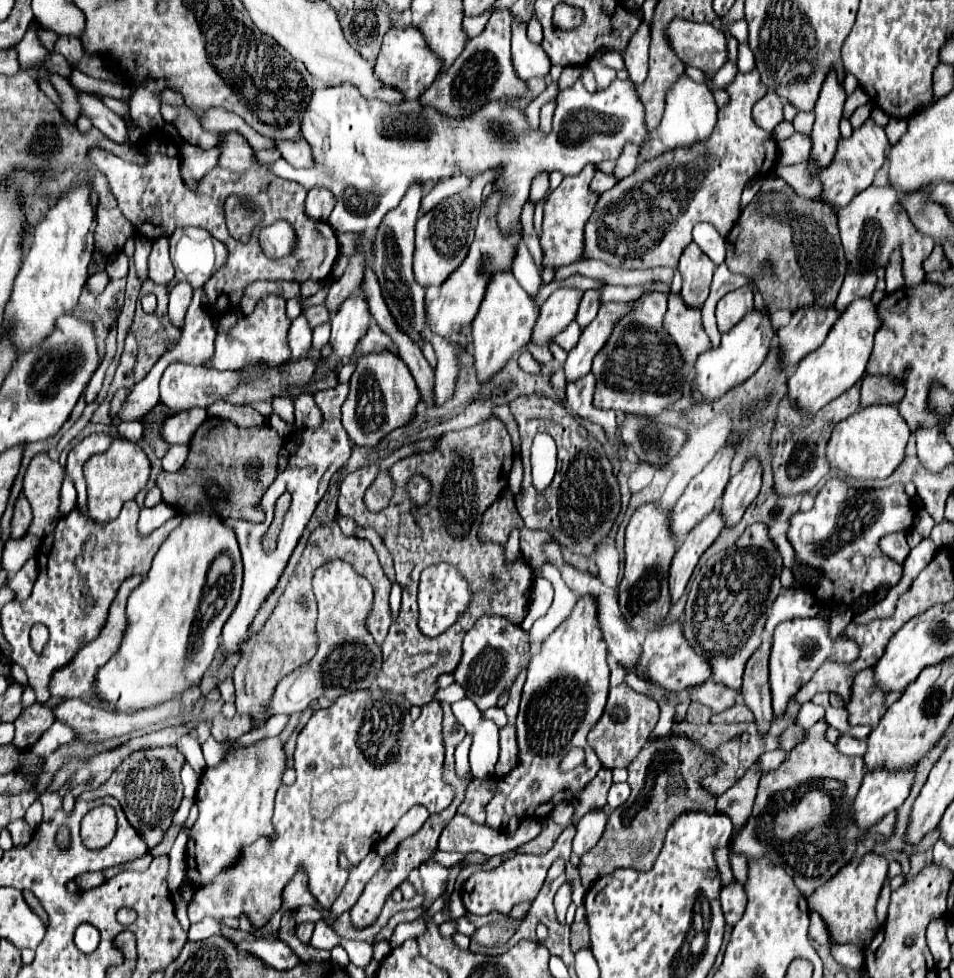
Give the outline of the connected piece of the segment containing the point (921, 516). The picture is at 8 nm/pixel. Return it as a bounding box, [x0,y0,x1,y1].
[913,509,935,537]

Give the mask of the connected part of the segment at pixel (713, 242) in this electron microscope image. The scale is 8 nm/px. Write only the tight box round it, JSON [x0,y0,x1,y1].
[693,223,725,265]

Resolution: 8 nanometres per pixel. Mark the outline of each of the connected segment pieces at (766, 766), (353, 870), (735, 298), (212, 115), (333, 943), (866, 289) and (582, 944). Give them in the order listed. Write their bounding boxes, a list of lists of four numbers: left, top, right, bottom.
[[759,749,787,773],[329,851,385,919],[717,285,753,333],[201,107,275,151],[309,921,343,951],[835,271,877,311],[570,922,591,954]]

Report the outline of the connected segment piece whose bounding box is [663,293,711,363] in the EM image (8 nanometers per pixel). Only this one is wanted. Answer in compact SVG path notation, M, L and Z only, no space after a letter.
M669 293L669 309L663 327L673 337L687 363L691 363L691 355L701 355L711 349L711 341L701 323L701 311L685 307L679 295Z

